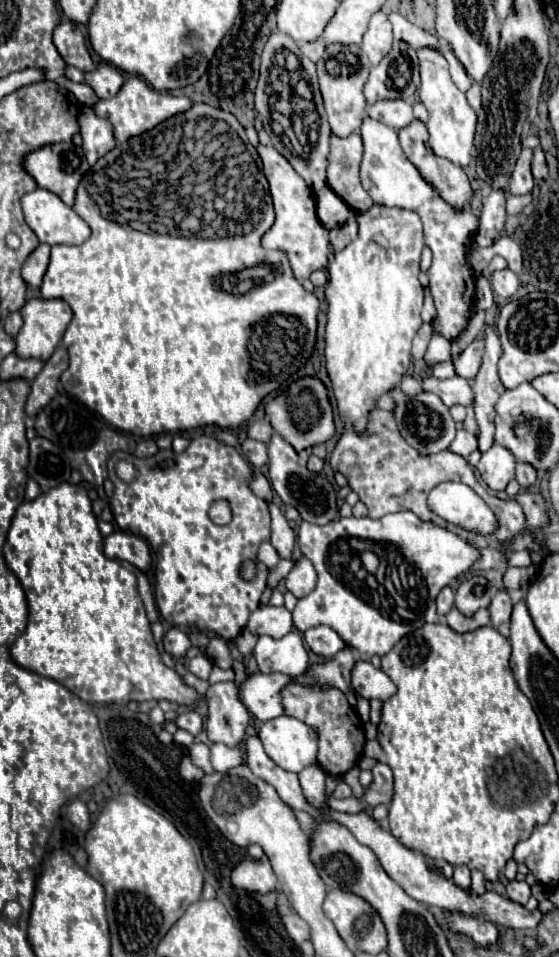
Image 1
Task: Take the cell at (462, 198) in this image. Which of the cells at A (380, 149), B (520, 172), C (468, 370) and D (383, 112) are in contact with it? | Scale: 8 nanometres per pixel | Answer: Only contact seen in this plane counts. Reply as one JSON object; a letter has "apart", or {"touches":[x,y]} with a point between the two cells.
{"A":{"touches":[425,179]},"B":"apart","C":"apart","D":{"touches":[406,125]}}

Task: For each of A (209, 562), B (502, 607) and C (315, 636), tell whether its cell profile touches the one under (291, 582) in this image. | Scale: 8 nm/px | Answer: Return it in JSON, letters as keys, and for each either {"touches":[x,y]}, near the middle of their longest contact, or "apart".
{"A":"apart","B":"apart","C":"apart"}

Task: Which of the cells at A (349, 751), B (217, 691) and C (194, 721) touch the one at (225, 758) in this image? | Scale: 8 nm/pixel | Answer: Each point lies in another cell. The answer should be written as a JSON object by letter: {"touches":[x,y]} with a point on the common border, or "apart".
{"A":"apart","B":{"touches":[224,744]},"C":"apart"}

